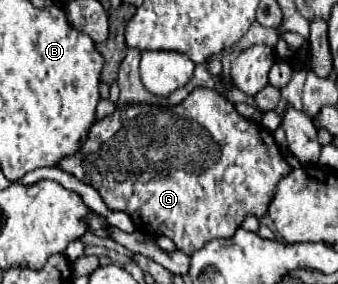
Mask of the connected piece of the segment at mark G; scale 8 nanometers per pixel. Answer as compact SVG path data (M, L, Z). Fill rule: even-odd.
M195 88L181 104L171 108L147 104L119 106L111 116L95 120L81 150L69 158L61 158L57 168L93 186L111 210L129 214L139 232L167 236L175 242L177 250L185 254L193 254L213 238L231 238L233 230L237 230L247 216L263 218L279 180L293 170L271 132L267 138L265 128L243 118L225 96L207 88ZM231 164L245 170L243 182L225 182L223 174Z

